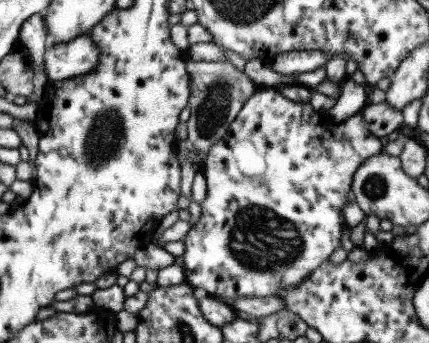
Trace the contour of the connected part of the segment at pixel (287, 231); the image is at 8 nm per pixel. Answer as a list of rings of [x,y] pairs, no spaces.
[[[260,88],[239,109],[235,119],[229,124],[223,137],[213,144],[206,153],[206,160],[202,162],[201,172],[206,182],[206,193],[201,201],[201,213],[197,222],[190,227],[186,238],[182,240],[184,251],[182,253],[184,272],[184,282],[192,288],[203,288],[207,296],[231,302],[237,297],[266,297],[275,295],[279,289],[295,287],[312,270],[321,265],[328,256],[337,249],[340,244],[341,230],[349,223],[343,221],[341,216],[341,207],[343,203],[349,200],[350,184],[353,180],[353,174],[359,167],[359,164],[383,150],[379,138],[372,136],[366,130],[359,113],[347,118],[345,121],[335,124],[329,120],[326,113],[322,113],[311,108],[310,104],[298,104],[292,102],[289,98],[283,98],[278,88]]]

